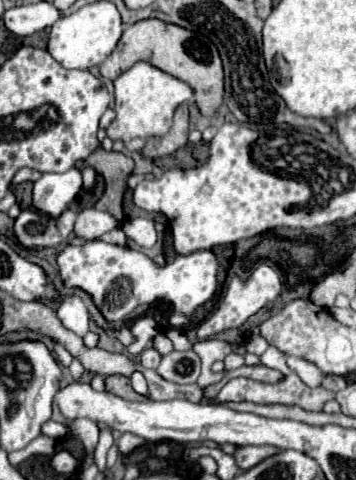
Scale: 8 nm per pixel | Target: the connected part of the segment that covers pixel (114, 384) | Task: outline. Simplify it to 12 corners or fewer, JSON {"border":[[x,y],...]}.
{"border":[[124,376],[106,378],[106,390],[134,402],[144,402],[146,396],[132,390]]}

